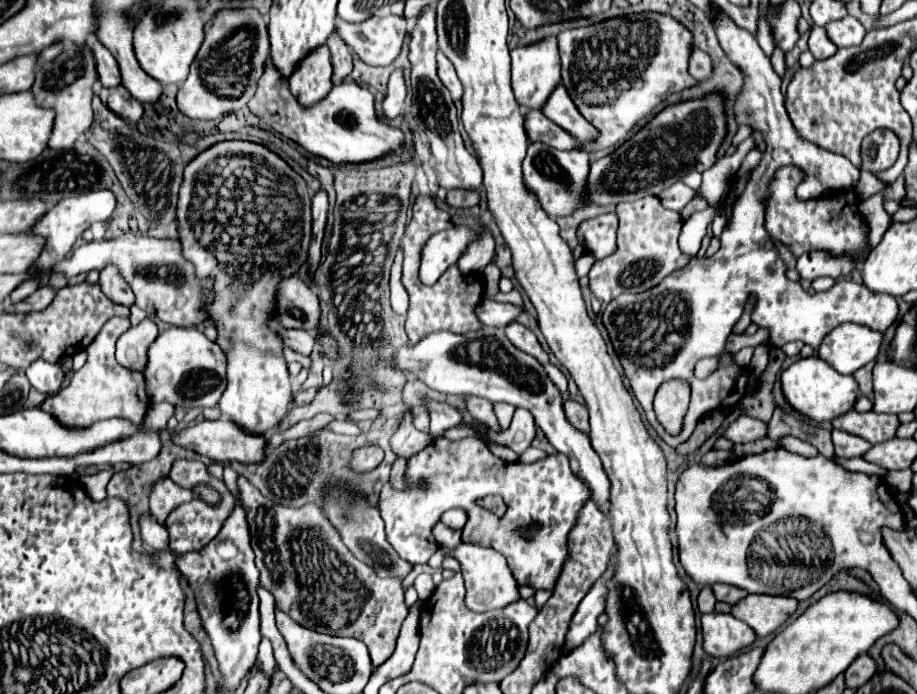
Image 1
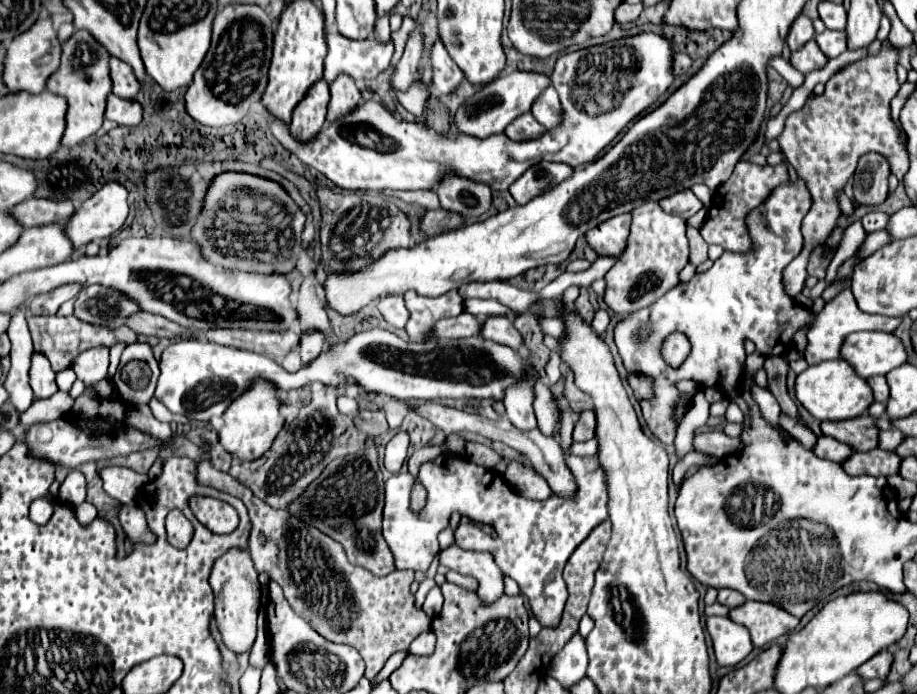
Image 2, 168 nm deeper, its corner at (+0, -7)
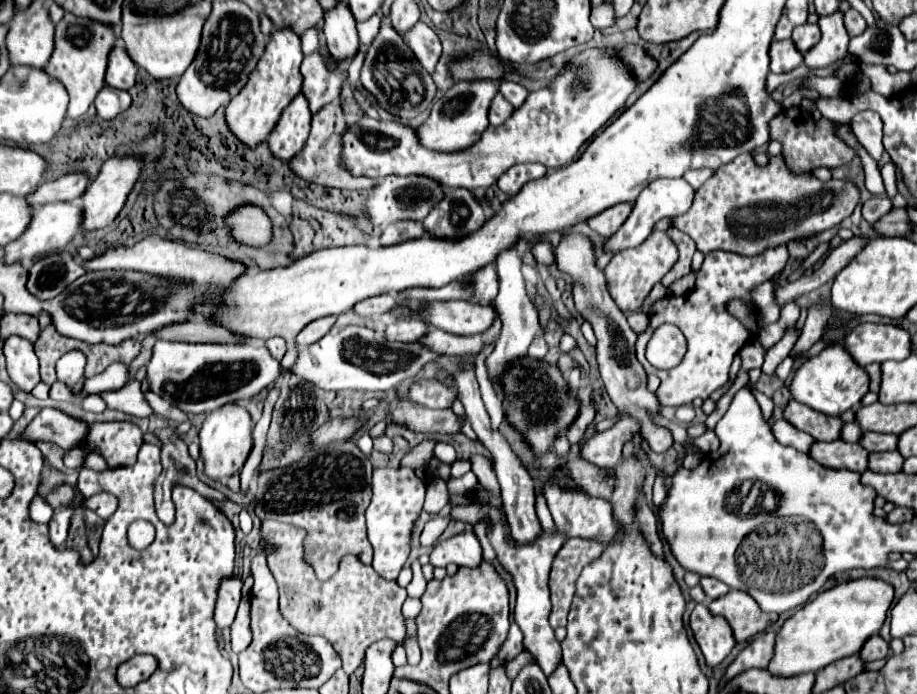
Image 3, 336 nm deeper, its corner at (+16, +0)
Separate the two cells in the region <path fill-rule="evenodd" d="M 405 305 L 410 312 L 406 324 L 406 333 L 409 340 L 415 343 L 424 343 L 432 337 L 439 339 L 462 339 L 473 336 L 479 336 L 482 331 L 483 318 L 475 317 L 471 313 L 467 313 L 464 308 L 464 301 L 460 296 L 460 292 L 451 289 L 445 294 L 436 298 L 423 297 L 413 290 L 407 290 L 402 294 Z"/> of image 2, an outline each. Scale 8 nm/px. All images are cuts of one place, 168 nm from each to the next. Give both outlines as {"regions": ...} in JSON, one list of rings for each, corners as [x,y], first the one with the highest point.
{"regions":[[[[454,289],[436,298],[423,297],[413,290],[407,290],[402,294],[402,298],[410,312],[405,328],[406,333],[409,340],[415,343],[429,341],[434,337],[433,330],[436,322],[457,317],[465,310],[465,299]]],[[[463,311],[457,317],[445,318],[436,322],[433,330],[434,339],[462,339],[479,336],[482,331],[483,318],[475,317]]]]}

